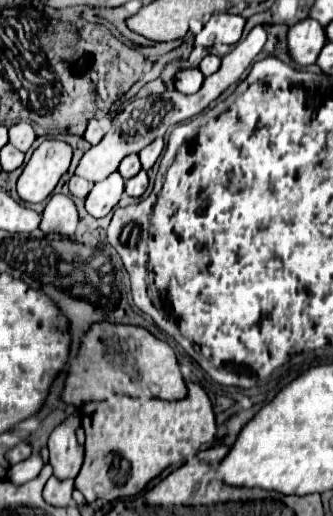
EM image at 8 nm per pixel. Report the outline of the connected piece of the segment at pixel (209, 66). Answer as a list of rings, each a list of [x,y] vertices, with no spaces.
[[[209,54],[209,56],[205,56],[205,58],[201,60],[199,70],[201,70],[205,76],[211,76],[211,74],[215,74],[215,72],[219,70],[219,64],[221,64],[221,58]]]

